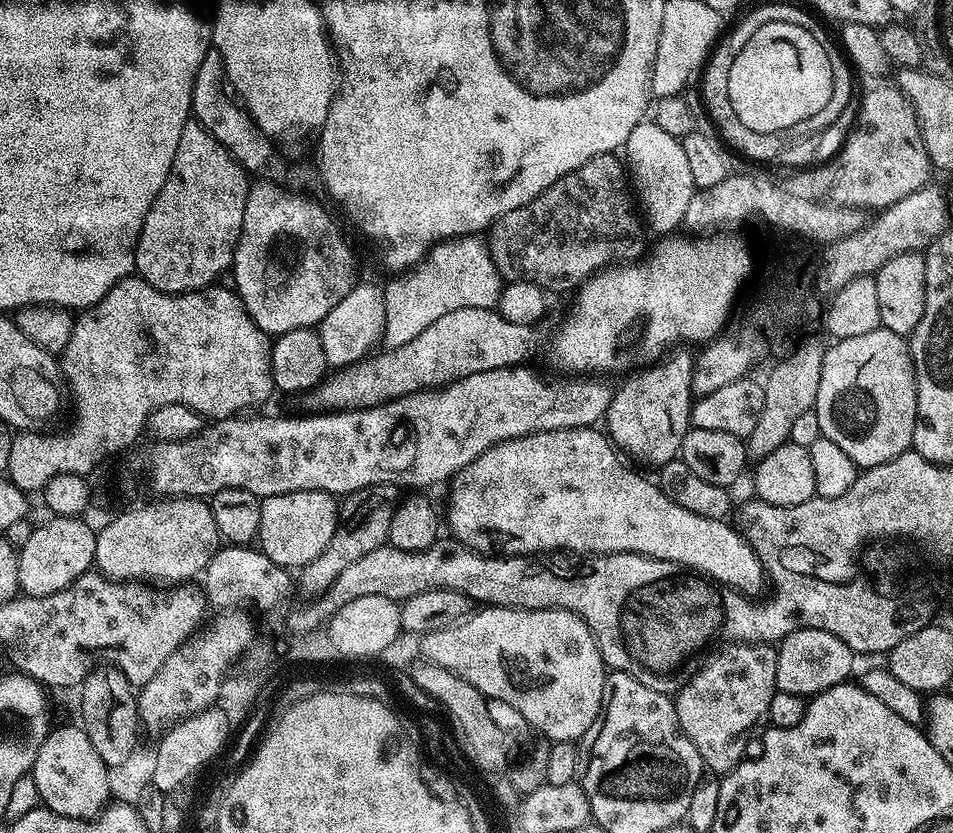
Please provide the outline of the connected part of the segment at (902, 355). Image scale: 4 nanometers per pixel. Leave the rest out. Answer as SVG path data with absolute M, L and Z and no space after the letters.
M881 326L858 338L837 340L831 346L824 354L815 406L820 435L835 442L860 470L890 462L890 458L909 451L916 425L916 375L909 341Z

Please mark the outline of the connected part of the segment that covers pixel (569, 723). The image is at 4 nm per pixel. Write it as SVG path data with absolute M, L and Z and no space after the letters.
M484 606L473 611L472 615L467 620L463 620L458 626L454 626L450 630L423 633L419 640L421 652L419 655L423 659L458 674L458 678L470 682L470 686L474 686L489 701L501 700L506 707L513 708L530 727L537 728L541 737L553 742L558 740L576 742L583 738L586 730L590 730L592 723L600 718L600 708L604 705L606 665L596 645L596 639L592 637L592 631L586 626L586 622L582 622L582 618L578 618L573 612L567 612L561 608L493 608Z

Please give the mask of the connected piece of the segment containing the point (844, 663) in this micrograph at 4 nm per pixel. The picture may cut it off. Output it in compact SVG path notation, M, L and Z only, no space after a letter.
M800 628L794 634L779 641L776 648L776 690L786 694L798 694L805 698L817 696L819 692L830 690L834 686L845 683L852 672L854 653L842 638L830 634L826 630L810 630Z

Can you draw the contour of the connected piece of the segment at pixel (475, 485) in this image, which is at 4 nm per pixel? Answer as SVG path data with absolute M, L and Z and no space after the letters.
M596 426L546 430L495 444L478 454L470 466L458 470L447 485L447 527L452 527L451 535L465 548L493 556L636 552L695 570L749 598L755 597L763 584L765 587L766 573L755 550L733 525L731 528L724 520L702 518L702 514L678 506L666 498L655 479L647 480L623 462L621 453Z

